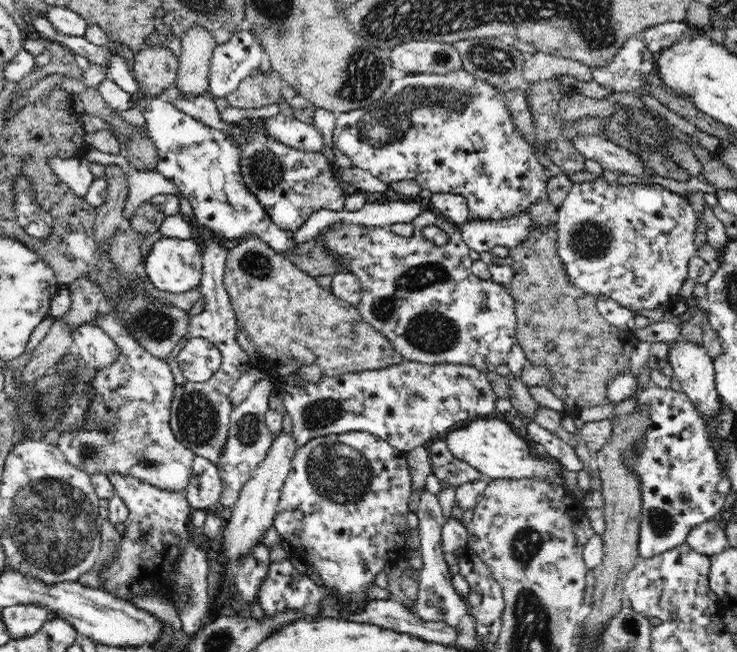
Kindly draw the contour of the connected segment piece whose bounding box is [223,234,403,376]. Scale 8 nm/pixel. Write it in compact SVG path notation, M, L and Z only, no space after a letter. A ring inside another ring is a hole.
M250 234L250 236L240 238L238 242L239 243L234 248L228 251L225 273L223 274L224 285L230 300L232 300L233 303L233 309L237 316L237 326L245 330L251 344L263 353L262 358L267 358L266 361L279 363L295 358L296 360L300 360L306 368L311 364L316 364L326 376L336 376L337 374L355 373L365 370L378 370L401 363L403 356L394 351L394 347L391 346L390 341L386 339L386 336L362 319L362 315L360 315L360 311L358 311L357 307L340 300L337 296L333 295L330 289L324 289L322 286L319 286L317 280L313 276L306 274L301 268L298 268L297 265L292 264L285 254L276 252L273 248L270 248L270 245L266 244L263 240L260 240L257 236Z

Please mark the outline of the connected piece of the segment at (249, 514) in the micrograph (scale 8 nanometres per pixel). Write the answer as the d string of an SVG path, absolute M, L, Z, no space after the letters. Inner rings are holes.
M280 431L272 441L264 460L251 472L250 480L244 484L244 488L232 508L232 518L229 519L228 526L225 526L223 530L222 546L230 560L239 560L240 562L246 556L250 556L250 552L254 552L254 546L262 544L262 537L273 527L274 518L278 514L277 507L282 488L286 477L290 474L291 462L296 449L292 433L287 434Z

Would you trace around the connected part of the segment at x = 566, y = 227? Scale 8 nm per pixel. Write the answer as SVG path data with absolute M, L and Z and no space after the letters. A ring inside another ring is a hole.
M600 177L592 182L574 184L557 207L556 250L572 287L580 288L590 296L604 295L632 313L654 310L676 297L682 282L689 276L689 260L697 251L694 244L696 224L696 213L682 195L668 192L661 185L656 188L628 186L614 190Z

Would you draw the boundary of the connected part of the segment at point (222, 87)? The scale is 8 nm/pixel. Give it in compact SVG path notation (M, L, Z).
M240 29L230 39L220 41L210 62L209 94L222 98L238 89L244 78L256 73L263 54L260 41L250 30Z

